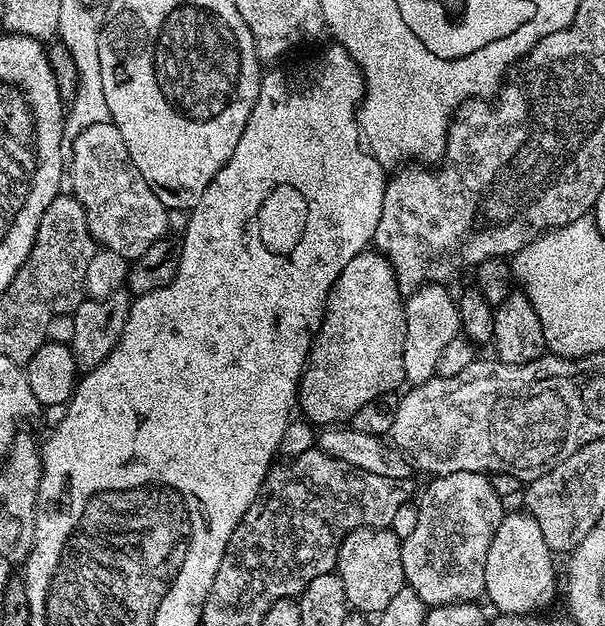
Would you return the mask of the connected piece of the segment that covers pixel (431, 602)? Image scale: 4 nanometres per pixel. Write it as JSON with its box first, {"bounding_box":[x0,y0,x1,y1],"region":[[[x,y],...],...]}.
{"bounding_box":[402,471,506,607],"region":[[[455,471],[449,475],[437,475],[431,480],[433,483],[424,491],[424,496],[418,499],[418,526],[410,537],[402,540],[402,569],[404,570],[404,581],[407,586],[418,593],[418,597],[429,607],[441,607],[447,603],[471,603],[479,600],[484,595],[484,578],[486,577],[486,553],[490,553],[490,541],[494,541],[494,533],[498,529],[501,519],[506,514],[503,507],[502,497],[494,489],[491,478],[487,474],[478,471]]]}

